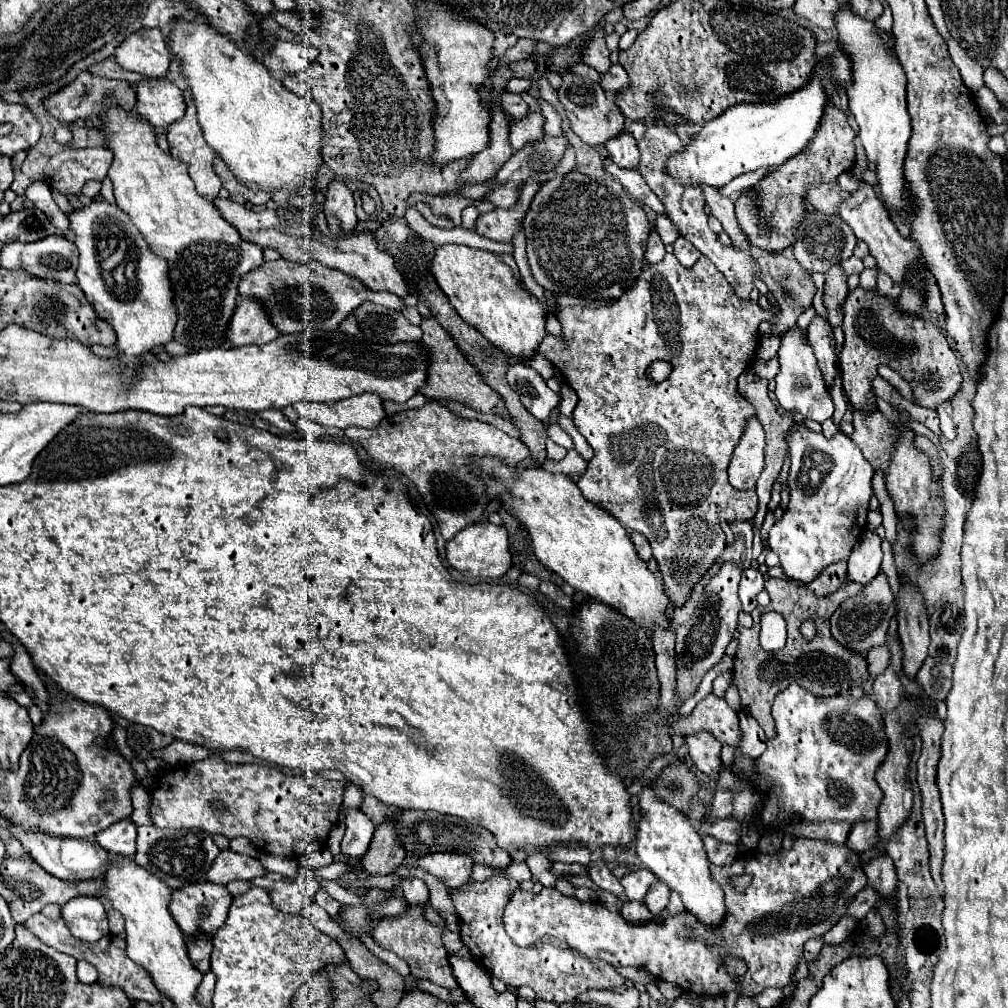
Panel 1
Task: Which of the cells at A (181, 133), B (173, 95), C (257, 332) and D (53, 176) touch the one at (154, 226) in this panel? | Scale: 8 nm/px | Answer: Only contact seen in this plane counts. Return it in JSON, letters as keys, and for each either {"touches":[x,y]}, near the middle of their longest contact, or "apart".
{"A":{"touches":[190,176]},"B":{"touches":[146,120]},"C":{"touches":[228,322]},"D":{"touches":[111,157]}}

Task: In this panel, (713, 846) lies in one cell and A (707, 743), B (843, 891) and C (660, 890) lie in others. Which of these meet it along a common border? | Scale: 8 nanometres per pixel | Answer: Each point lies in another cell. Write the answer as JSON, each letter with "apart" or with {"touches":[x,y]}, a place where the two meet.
{"A":"apart","B":{"touches":[725,865]},"C":"apart"}

